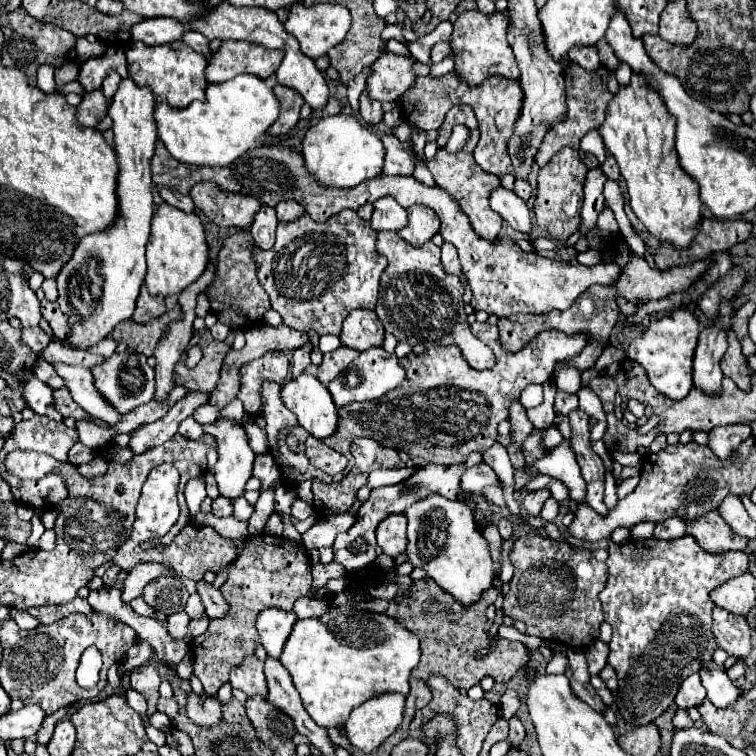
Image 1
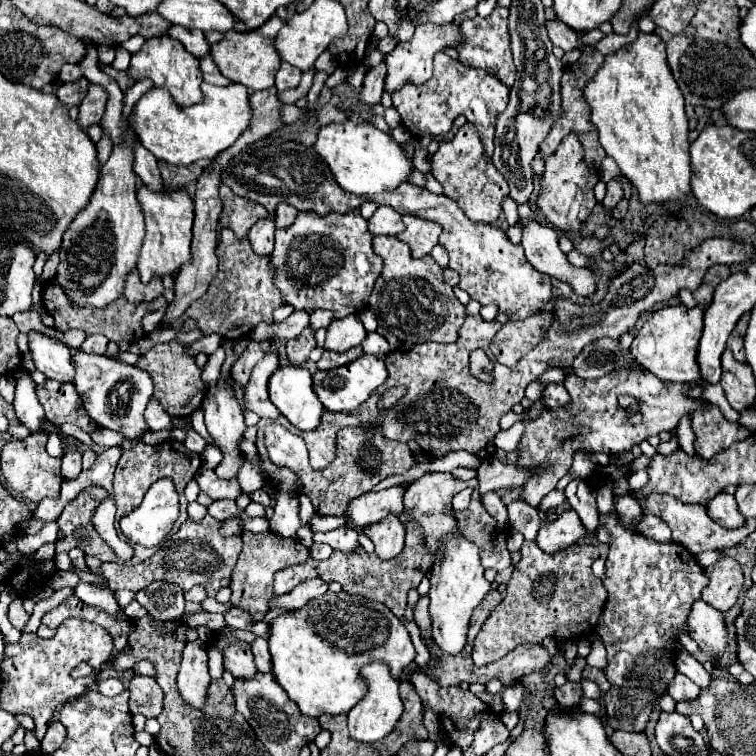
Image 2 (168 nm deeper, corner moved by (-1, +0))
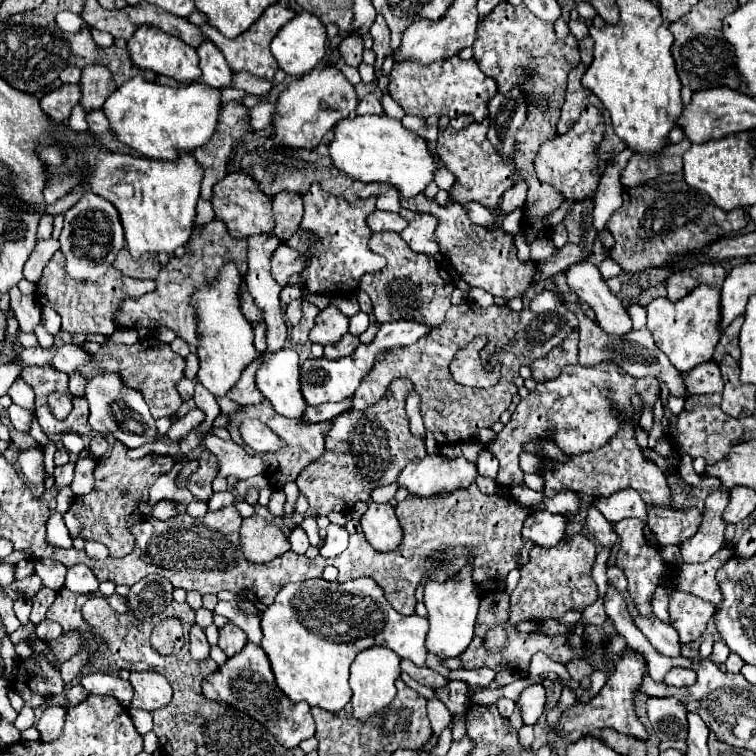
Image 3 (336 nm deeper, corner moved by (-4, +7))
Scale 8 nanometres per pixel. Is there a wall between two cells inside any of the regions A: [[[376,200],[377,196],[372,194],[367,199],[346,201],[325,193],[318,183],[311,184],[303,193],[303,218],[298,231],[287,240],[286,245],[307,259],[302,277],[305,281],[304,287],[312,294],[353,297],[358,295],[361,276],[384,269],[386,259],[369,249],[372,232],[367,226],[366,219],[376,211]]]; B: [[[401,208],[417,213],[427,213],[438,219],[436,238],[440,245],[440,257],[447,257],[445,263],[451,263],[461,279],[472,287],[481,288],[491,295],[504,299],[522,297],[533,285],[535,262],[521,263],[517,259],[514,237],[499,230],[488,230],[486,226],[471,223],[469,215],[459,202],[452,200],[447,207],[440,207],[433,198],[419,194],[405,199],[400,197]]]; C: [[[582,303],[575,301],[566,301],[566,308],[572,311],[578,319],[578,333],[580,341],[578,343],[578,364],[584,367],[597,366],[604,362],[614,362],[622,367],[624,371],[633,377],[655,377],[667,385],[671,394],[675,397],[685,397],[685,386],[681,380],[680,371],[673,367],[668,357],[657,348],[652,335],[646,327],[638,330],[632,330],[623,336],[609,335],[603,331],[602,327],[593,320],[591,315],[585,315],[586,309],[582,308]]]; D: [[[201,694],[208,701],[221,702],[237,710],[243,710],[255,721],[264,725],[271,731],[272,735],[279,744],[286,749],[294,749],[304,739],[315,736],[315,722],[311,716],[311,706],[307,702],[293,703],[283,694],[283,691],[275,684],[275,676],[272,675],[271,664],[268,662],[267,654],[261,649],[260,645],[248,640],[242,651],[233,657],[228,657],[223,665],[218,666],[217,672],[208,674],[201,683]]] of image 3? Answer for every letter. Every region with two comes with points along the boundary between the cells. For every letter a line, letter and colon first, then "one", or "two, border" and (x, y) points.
A: one
B: one
C: one
D: one

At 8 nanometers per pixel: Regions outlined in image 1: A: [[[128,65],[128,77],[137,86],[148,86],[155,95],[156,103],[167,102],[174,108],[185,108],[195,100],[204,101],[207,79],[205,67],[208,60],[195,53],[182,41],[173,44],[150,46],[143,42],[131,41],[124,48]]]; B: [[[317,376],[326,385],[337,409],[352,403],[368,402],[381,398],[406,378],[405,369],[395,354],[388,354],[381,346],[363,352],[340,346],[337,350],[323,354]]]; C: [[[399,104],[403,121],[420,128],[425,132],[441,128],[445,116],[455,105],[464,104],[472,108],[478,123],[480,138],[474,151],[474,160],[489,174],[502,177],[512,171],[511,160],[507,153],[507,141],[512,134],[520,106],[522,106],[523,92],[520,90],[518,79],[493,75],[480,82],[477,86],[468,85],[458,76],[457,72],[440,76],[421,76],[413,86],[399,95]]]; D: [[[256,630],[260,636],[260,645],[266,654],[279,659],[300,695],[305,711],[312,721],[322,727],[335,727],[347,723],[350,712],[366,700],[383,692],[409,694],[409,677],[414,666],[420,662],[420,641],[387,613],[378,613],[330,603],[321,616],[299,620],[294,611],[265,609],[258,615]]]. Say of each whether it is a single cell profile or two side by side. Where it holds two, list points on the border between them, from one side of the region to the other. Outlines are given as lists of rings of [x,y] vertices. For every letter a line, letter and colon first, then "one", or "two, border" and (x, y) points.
A: one
B: two, border (360, 352), (336, 378), (326, 385)
C: one
D: two, border (298, 619), (292, 625), (278, 658)

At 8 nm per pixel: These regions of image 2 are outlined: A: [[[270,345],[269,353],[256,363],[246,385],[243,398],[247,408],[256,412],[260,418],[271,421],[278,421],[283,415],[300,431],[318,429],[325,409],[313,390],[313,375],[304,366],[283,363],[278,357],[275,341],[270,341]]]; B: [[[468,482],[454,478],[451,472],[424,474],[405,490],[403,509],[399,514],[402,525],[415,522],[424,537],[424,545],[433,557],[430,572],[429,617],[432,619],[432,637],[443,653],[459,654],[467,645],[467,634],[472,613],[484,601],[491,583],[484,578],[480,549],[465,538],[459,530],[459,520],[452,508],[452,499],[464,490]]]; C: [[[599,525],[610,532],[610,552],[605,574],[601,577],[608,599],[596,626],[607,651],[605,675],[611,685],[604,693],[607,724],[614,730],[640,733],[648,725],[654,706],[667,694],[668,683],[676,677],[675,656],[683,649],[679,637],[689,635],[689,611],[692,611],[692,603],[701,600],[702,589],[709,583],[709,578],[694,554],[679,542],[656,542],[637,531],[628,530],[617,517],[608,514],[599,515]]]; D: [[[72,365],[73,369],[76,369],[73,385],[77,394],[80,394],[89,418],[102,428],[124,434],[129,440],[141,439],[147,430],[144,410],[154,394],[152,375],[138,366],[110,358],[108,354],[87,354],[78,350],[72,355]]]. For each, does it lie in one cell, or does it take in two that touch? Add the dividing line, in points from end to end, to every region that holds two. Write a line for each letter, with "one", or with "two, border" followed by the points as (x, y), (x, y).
A: two, border (283, 363), (269, 376), (267, 383), (268, 397), (281, 414)
B: one
C: one
D: one

